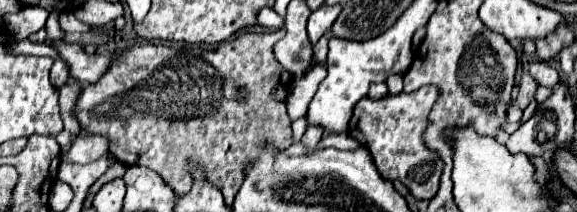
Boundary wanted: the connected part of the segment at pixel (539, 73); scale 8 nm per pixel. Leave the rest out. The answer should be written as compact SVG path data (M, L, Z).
M542 61L530 63L528 71L538 81L538 85L544 85L544 87L556 87L558 81L560 81L558 71L554 67L550 67L548 63L542 63Z

